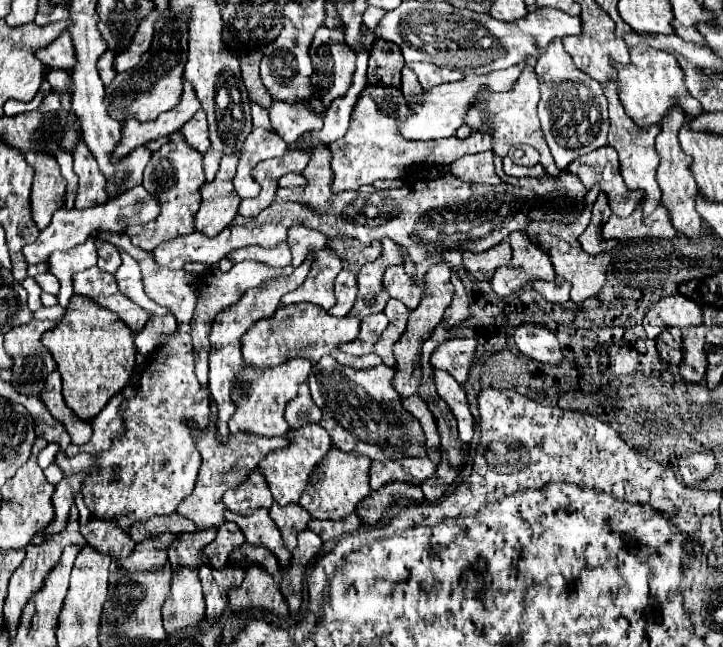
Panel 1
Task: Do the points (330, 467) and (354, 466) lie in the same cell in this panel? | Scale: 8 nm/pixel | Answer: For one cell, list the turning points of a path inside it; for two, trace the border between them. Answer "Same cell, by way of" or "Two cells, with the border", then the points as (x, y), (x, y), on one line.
Same cell, by way of (342, 468)

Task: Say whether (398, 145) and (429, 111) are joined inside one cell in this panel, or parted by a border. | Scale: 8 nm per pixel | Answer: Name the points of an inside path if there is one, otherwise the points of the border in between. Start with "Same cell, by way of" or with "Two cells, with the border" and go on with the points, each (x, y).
Two cells, with the border (406, 98), (408, 108), (412, 109), (412, 114), (400, 124), (400, 132), (407, 139), (430, 141), (455, 135)

